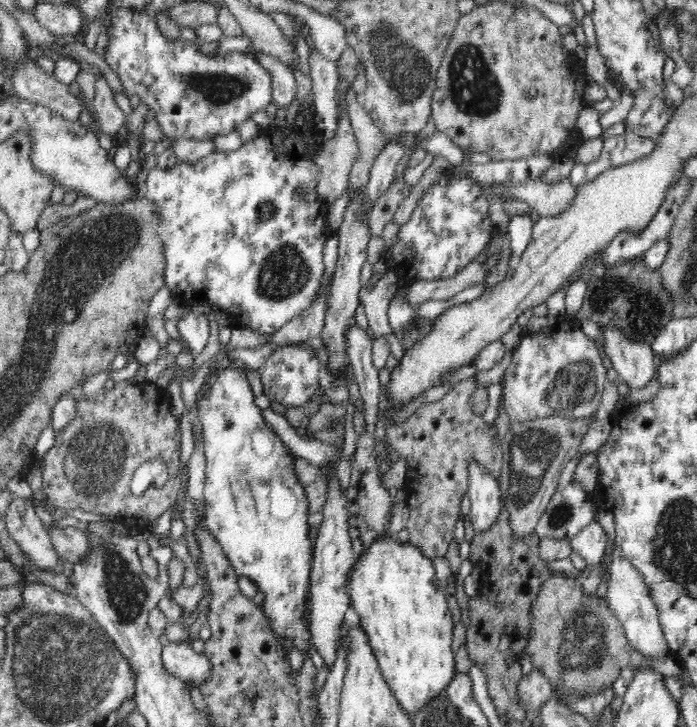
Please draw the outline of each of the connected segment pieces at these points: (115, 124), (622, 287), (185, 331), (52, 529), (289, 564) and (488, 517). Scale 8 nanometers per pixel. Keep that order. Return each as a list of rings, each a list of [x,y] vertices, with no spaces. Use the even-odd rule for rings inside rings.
[[[103,77],[94,82],[96,87],[95,98],[92,101],[95,113],[98,114],[99,126],[102,132],[117,139],[122,135],[127,115],[115,103],[112,88]]]
[[[638,256],[613,266],[605,266],[601,277],[588,282],[582,308],[575,315],[575,321],[589,318],[601,330],[612,325],[632,340],[650,345],[658,333],[662,332],[663,326],[673,318],[672,312],[672,299],[662,286],[659,269],[648,269],[642,256]]]
[[[189,311],[174,321],[179,334],[183,336],[183,340],[189,346],[191,354],[200,354],[206,348],[208,338],[210,338],[207,316]]]
[[[47,526],[53,547],[70,568],[89,555],[89,542],[84,532],[74,527]]]
[[[232,365],[224,370],[217,370],[214,375],[208,375],[202,390],[202,397],[197,402],[197,424],[201,428],[201,441],[205,452],[206,459],[206,482],[203,492],[203,510],[202,510],[202,525],[206,527],[210,536],[218,541],[219,548],[222,549],[222,554],[226,560],[230,561],[230,566],[236,572],[239,578],[246,576],[249,580],[252,578],[256,582],[256,588],[266,594],[264,600],[264,613],[268,621],[271,622],[271,630],[278,632],[280,636],[286,636],[286,648],[302,648],[306,652],[308,642],[312,642],[311,634],[306,630],[306,618],[304,618],[304,600],[306,599],[306,592],[308,592],[308,576],[310,576],[311,566],[310,562],[313,560],[313,542],[310,541],[308,533],[310,527],[308,526],[309,502],[304,490],[304,487],[299,482],[294,468],[294,455],[290,449],[286,448],[280,438],[262,418],[262,410],[254,404],[254,392],[250,387],[246,375],[242,371],[234,368]]]
[[[469,462],[468,494],[471,502],[470,516],[473,530],[476,533],[487,531],[504,505],[503,483],[498,483],[494,475],[484,465]]]

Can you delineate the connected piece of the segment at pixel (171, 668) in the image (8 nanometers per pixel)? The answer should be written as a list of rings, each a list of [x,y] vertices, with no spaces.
[[[188,642],[165,643],[162,651],[162,663],[174,677],[184,681],[201,684],[212,677],[213,670],[206,655],[196,654]]]

